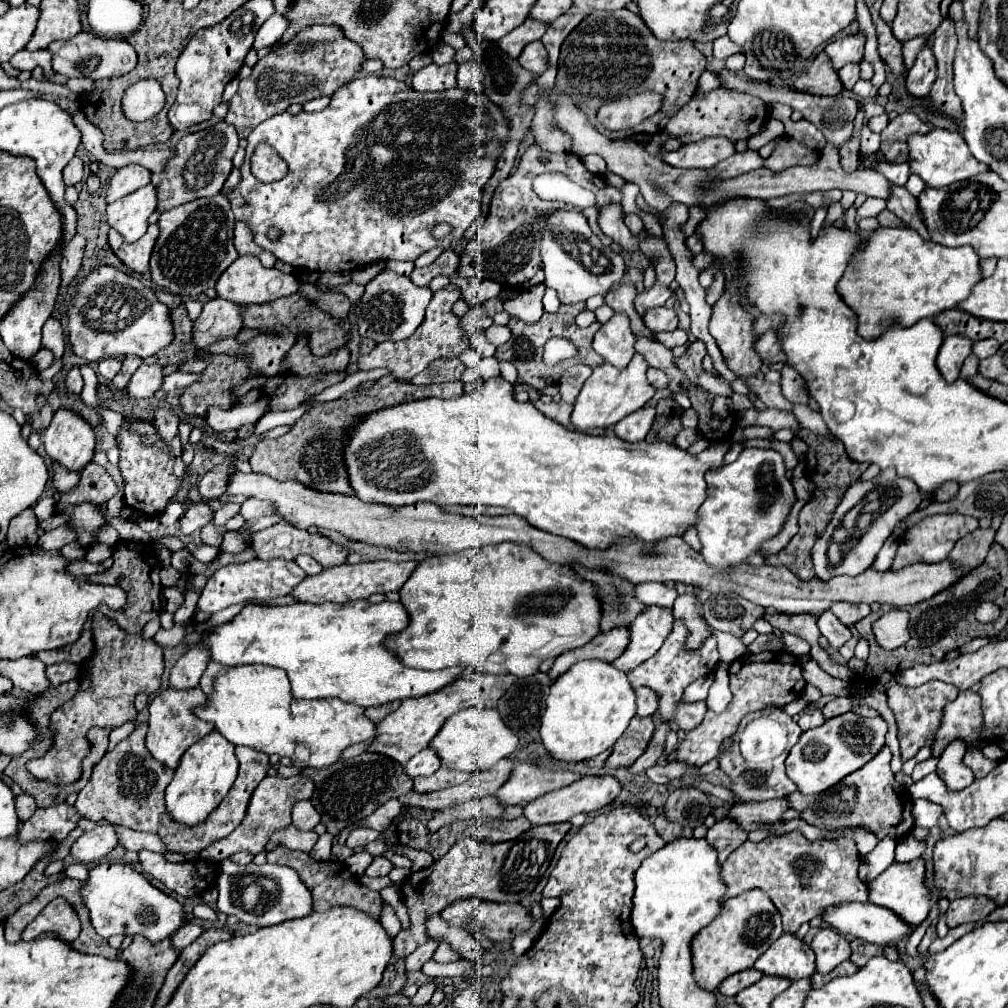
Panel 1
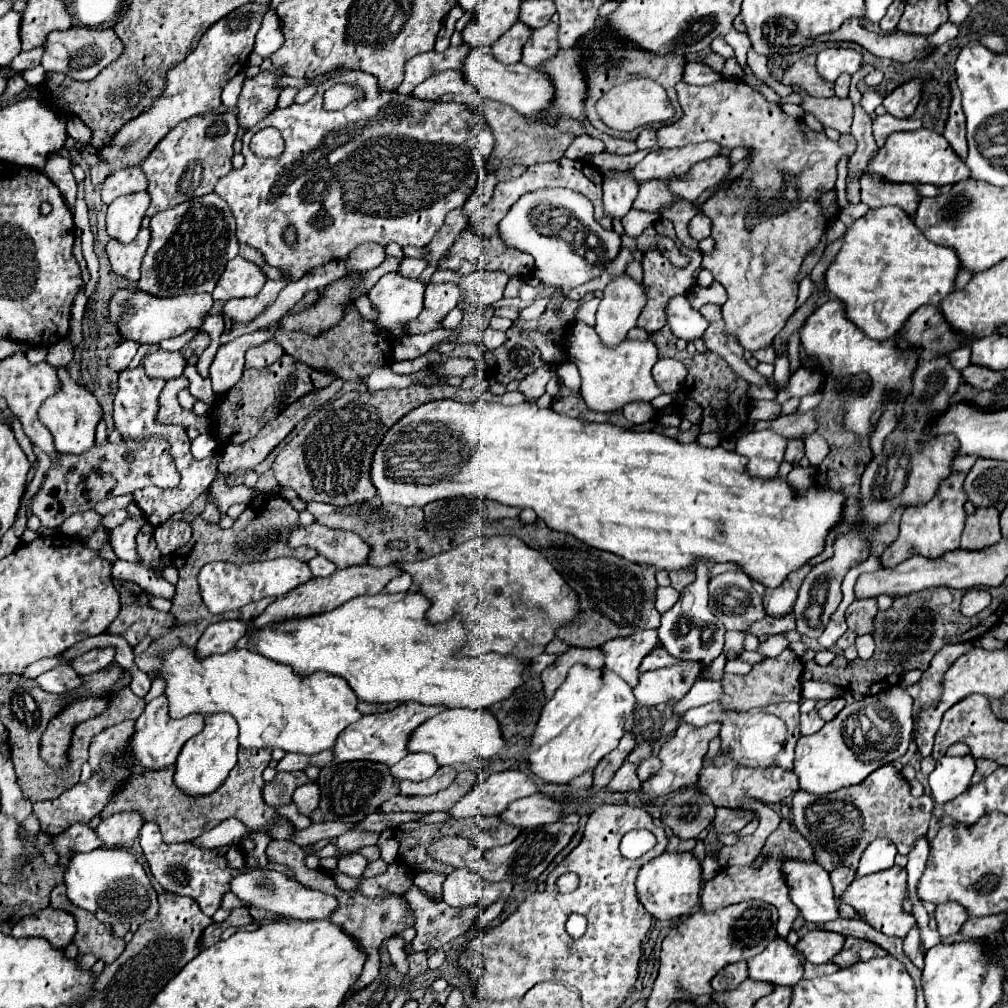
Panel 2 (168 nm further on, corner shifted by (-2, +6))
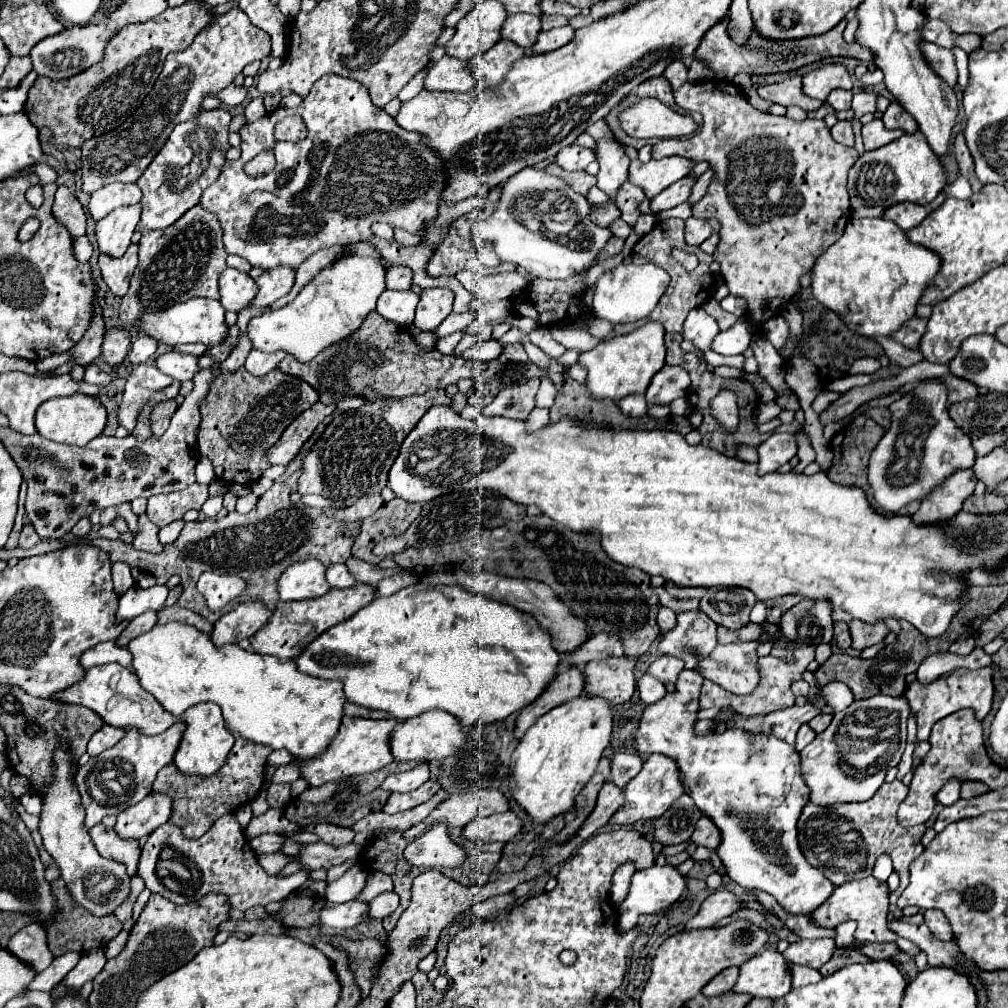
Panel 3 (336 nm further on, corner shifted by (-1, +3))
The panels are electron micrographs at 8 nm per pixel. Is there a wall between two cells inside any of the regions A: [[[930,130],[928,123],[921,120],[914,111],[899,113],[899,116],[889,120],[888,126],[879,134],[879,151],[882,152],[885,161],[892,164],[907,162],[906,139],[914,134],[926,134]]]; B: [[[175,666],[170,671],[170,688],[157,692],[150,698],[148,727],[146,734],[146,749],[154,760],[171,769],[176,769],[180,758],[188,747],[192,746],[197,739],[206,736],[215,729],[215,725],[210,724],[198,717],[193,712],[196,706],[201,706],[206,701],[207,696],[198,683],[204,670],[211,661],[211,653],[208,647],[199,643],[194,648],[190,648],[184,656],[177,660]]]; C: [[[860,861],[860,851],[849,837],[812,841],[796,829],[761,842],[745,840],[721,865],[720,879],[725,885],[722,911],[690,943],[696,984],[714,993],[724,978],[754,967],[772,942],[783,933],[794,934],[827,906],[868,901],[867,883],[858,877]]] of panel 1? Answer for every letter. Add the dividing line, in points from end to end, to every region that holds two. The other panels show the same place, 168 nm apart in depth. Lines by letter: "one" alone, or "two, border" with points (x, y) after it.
A: one
B: two, border (170, 685), (177, 689), (198, 687)
C: two, border (723, 903), (730, 897), (734, 897), (747, 889), (760, 889), (777, 909), (784, 932)

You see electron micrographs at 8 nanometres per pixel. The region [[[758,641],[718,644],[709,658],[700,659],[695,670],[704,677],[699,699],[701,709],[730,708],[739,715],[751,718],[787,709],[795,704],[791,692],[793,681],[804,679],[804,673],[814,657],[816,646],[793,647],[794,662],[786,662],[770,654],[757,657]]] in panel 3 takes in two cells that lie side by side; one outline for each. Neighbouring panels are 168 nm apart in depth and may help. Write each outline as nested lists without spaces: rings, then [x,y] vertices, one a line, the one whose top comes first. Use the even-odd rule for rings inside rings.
[[[758,641],[718,644],[695,670],[734,695],[752,693],[760,682]]]
[[[796,646],[793,647],[794,662],[786,662],[770,654],[769,656],[758,659],[758,672],[760,673],[760,682],[752,693],[748,695],[734,695],[725,691],[719,685],[712,681],[704,680],[701,696],[699,699],[701,709],[710,709],[713,707],[730,708],[739,715],[751,718],[753,716],[762,716],[777,712],[781,709],[787,709],[795,704],[795,695],[791,692],[793,681],[804,679],[804,673],[815,657],[816,646]]]

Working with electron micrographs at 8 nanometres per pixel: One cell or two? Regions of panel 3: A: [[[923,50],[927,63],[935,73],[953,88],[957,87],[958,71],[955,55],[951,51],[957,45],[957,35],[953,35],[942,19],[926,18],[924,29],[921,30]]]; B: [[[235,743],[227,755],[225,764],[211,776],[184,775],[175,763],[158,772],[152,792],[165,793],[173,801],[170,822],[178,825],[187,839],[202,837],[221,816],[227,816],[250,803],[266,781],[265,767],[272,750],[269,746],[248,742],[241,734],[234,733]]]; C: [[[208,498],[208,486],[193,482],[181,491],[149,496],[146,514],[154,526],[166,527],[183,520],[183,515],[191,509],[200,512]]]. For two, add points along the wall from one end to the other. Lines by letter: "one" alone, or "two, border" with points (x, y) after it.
A: two, border (924, 40), (935, 42), (951, 49)
B: one
C: one

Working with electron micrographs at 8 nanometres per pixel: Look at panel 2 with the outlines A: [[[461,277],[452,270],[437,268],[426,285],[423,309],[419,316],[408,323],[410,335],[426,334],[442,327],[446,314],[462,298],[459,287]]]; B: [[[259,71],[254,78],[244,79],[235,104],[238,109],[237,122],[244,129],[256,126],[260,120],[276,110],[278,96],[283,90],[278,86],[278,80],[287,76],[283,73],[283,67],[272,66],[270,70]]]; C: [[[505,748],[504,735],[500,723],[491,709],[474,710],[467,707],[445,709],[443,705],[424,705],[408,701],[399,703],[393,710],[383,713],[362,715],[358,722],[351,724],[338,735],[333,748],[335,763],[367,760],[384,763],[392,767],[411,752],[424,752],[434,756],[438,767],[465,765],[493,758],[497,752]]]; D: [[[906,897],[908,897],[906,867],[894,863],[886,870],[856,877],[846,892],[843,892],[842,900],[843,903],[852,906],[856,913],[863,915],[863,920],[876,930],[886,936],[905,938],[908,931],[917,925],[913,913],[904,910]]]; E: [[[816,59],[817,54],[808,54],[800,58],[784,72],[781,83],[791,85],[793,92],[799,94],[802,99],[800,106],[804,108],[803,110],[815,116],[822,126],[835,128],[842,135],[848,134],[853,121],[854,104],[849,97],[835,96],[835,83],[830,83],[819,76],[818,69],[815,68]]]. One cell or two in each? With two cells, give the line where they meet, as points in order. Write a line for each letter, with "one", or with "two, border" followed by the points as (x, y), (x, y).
A: two, border (430, 283), (452, 281), (458, 284)
B: one
C: two, border (445, 709), (426, 719), (413, 731), (407, 743), (410, 752)
D: one
E: two, border (791, 85), (799, 86), (808, 94), (816, 97), (834, 95)

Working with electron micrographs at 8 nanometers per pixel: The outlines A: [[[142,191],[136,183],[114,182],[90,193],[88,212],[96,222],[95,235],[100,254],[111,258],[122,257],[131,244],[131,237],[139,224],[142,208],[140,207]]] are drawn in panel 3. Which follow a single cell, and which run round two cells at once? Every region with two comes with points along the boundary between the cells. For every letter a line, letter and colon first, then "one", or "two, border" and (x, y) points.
A: two, border (139, 204), (128, 204), (114, 208), (96, 222)

